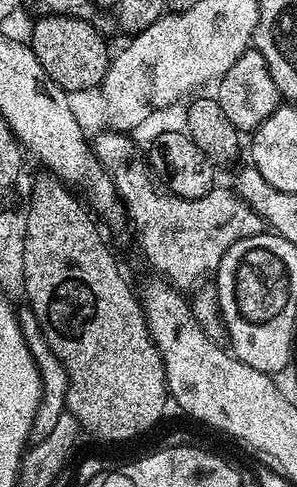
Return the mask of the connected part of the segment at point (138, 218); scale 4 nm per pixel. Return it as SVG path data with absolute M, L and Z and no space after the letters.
M109 128L98 133L92 139L91 145L94 153L97 154L97 159L101 161L102 166L113 178L117 197L123 203L124 213L129 213L129 218L133 221L133 230L137 233L137 242L141 245L146 260L161 273L158 275L163 276L164 281L168 282L169 285L182 292L196 290L208 279L205 278L208 274L210 277L216 271L221 258L227 252L227 248L231 248L231 244L256 234L266 233L267 227L263 216L259 216L259 212L252 210L232 189L214 188L198 198L180 198L170 194L164 188L159 188L158 179L150 170L142 147L140 150L129 138L132 137L128 133Z

